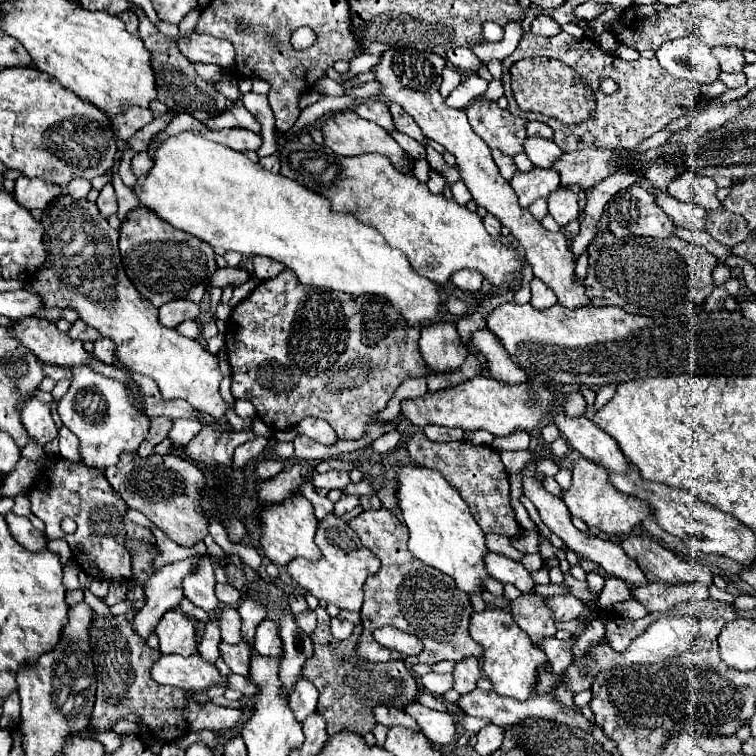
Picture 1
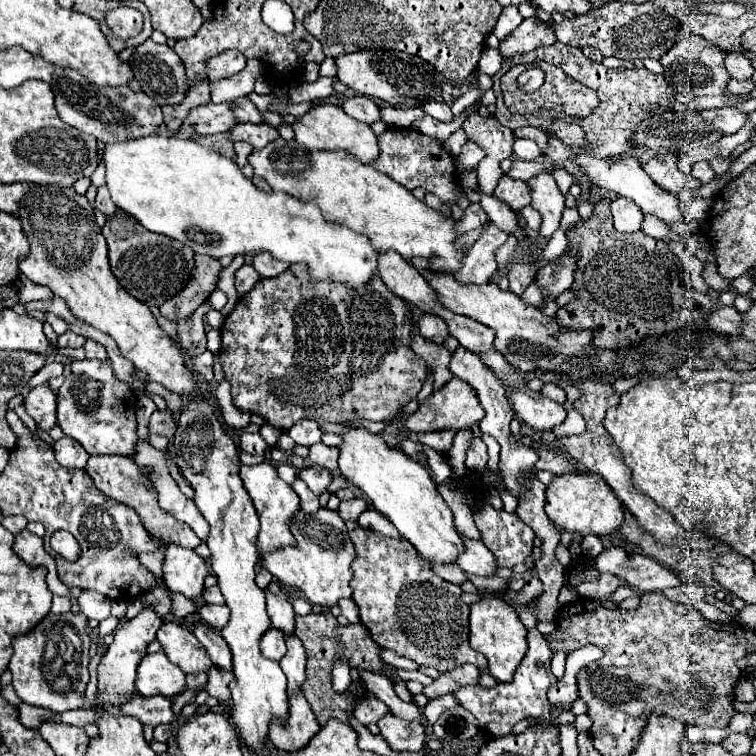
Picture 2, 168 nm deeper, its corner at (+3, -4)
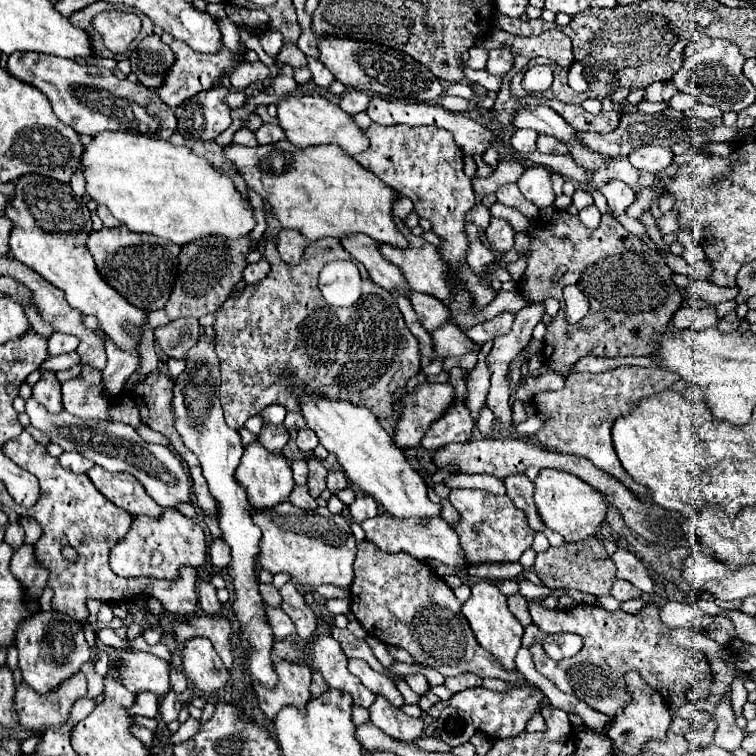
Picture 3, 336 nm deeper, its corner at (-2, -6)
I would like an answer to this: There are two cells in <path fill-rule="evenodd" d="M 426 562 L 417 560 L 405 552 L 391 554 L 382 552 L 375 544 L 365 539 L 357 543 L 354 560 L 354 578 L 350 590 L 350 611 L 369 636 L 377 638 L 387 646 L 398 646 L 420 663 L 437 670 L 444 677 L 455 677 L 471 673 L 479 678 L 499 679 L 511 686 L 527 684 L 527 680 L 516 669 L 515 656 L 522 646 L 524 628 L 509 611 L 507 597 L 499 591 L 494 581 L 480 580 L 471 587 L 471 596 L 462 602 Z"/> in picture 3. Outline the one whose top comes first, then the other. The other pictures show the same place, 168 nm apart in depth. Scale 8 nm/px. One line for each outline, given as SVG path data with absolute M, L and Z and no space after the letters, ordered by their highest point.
M365 539L357 543L357 554L354 560L354 578L350 590L350 611L361 626L367 630L369 636L377 638L387 646L398 646L420 663L425 663L433 670L437 670L444 677L455 677L460 674L471 673L479 678L499 679L511 686L527 684L527 680L518 669L507 671L491 653L481 647L469 621L461 613L461 601L457 600L453 590L445 584L426 562L417 560L405 552L391 554L382 552L375 544Z
M480 580L471 587L471 596L462 602L461 613L469 621L475 639L484 650L499 660L503 669L510 671L516 669L515 656L522 646L521 637L524 628L515 615L509 611L507 597L499 591L494 581Z

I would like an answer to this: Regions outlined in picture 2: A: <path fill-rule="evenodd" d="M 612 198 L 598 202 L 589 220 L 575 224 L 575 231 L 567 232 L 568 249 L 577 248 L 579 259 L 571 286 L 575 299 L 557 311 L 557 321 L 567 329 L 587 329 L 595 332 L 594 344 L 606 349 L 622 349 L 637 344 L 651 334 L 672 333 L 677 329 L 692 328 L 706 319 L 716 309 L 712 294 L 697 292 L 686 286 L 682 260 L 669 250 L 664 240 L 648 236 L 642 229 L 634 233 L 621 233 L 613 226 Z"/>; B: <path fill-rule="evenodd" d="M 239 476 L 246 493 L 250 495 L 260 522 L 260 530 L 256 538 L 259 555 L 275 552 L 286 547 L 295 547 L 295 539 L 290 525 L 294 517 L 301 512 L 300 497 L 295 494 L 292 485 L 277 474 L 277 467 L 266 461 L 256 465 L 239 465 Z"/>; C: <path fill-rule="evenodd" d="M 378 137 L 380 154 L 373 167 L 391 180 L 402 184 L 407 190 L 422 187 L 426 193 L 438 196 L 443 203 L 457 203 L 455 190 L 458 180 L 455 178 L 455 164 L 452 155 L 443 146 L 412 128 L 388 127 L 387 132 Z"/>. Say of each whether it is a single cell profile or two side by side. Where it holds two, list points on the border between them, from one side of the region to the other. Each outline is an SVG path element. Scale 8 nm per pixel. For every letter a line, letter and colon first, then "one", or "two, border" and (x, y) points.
A: one
B: one
C: one

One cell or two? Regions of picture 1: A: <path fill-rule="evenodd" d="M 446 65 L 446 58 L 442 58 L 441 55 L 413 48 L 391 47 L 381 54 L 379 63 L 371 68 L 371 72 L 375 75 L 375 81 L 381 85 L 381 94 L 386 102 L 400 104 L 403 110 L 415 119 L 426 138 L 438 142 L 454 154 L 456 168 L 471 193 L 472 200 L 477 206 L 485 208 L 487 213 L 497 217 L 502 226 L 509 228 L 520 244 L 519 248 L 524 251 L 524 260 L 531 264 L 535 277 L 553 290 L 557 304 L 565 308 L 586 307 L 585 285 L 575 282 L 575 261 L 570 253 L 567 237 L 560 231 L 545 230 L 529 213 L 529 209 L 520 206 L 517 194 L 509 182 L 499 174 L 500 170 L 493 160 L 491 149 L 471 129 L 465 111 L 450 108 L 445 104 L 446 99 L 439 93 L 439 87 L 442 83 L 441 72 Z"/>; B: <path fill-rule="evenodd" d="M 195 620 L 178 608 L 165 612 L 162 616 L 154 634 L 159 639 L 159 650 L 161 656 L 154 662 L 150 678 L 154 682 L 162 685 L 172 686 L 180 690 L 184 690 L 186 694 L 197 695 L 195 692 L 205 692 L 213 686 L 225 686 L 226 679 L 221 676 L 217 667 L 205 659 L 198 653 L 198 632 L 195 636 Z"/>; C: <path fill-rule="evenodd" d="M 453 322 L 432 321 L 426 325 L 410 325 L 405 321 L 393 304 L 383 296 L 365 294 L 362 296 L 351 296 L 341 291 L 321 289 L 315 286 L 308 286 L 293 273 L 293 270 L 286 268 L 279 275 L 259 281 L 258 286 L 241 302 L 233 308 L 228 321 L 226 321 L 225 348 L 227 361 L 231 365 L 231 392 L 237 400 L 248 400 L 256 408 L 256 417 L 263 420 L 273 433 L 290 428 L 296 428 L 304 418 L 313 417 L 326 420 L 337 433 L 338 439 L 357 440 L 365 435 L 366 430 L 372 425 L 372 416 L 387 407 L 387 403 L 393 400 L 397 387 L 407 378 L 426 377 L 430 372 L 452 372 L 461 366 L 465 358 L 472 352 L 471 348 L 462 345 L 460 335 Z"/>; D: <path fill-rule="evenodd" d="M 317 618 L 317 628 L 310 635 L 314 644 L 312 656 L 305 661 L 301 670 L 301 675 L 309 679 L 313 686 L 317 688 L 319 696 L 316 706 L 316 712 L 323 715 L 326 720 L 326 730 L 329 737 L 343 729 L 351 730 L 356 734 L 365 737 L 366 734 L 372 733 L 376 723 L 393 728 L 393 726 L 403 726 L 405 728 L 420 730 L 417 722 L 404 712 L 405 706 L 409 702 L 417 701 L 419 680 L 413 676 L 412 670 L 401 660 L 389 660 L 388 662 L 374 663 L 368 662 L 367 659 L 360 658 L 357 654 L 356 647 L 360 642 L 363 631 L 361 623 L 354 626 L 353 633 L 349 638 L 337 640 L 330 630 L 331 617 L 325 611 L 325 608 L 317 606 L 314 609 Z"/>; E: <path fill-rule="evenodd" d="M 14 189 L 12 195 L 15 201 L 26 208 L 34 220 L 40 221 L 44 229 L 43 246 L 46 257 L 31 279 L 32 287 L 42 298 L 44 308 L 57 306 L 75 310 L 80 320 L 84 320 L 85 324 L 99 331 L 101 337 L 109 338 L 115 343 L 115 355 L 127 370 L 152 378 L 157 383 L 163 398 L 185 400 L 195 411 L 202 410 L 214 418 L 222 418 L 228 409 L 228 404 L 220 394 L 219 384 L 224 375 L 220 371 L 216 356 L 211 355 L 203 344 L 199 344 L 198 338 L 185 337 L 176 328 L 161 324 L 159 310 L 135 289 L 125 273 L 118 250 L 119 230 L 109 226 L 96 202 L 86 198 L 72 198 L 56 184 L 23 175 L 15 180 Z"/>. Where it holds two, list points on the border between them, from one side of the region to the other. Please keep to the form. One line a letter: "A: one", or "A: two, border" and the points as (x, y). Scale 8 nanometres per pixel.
A: one
B: two, border (198, 653), (187, 656), (181, 656), (176, 653), (161, 654)
C: two, border (422, 325), (419, 332), (418, 346), (425, 362), (427, 373)
D: two, border (403, 710), (384, 704), (375, 705), (371, 712), (376, 722)
E: two, border (63, 192), (41, 212), (40, 220)

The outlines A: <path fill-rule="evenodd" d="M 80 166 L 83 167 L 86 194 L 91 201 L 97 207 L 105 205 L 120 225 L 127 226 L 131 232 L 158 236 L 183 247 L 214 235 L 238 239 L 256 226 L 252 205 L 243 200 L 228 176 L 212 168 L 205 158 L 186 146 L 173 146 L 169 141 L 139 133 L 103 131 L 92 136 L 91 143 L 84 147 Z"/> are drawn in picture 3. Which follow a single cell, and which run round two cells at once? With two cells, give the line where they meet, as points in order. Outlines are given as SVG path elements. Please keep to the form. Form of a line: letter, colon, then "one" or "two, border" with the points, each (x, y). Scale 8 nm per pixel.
A: one

